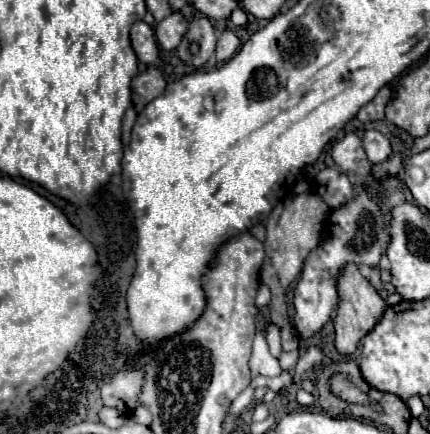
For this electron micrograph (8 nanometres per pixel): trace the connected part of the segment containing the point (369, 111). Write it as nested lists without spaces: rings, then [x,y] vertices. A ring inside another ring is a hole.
[[[382,87],[378,91],[378,95],[368,103],[364,105],[360,111],[358,111],[358,119],[360,121],[376,121],[376,119],[384,119],[384,107],[386,103],[390,101],[390,89],[388,87]]]

